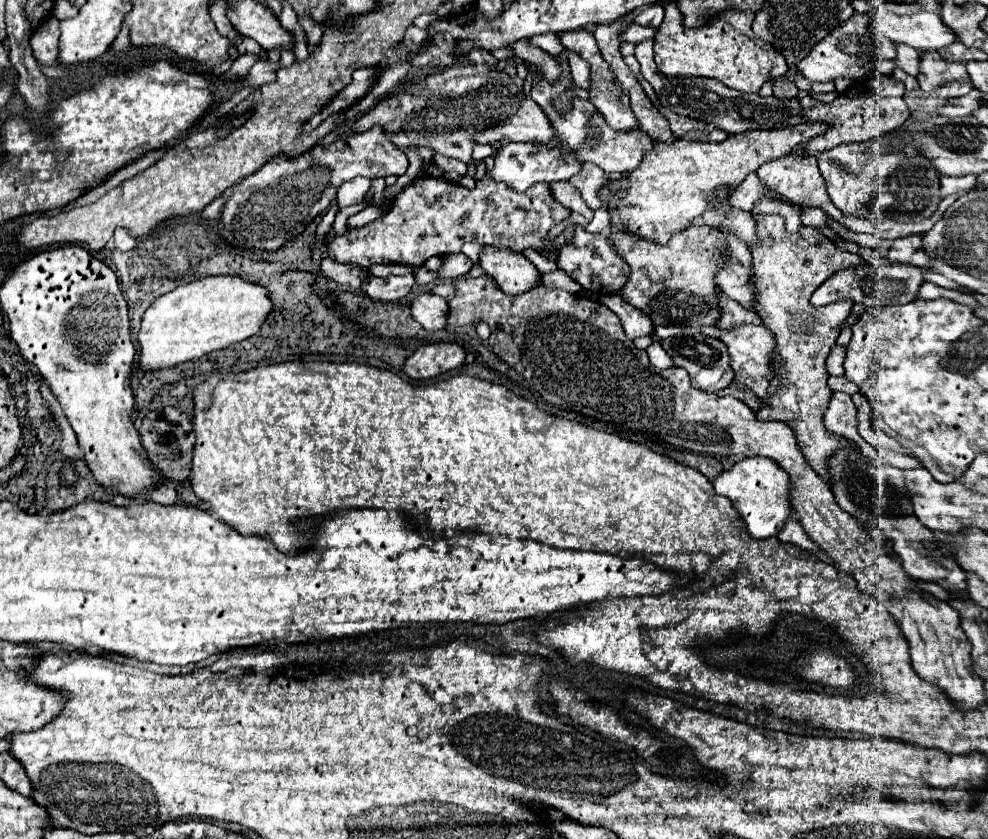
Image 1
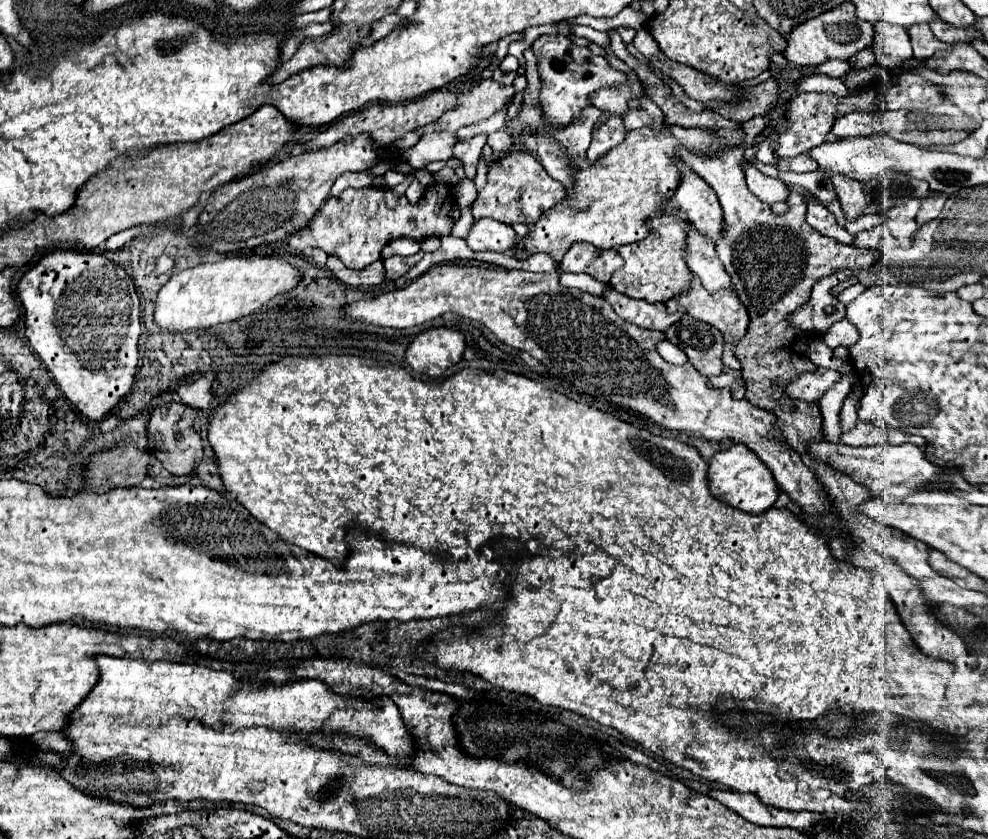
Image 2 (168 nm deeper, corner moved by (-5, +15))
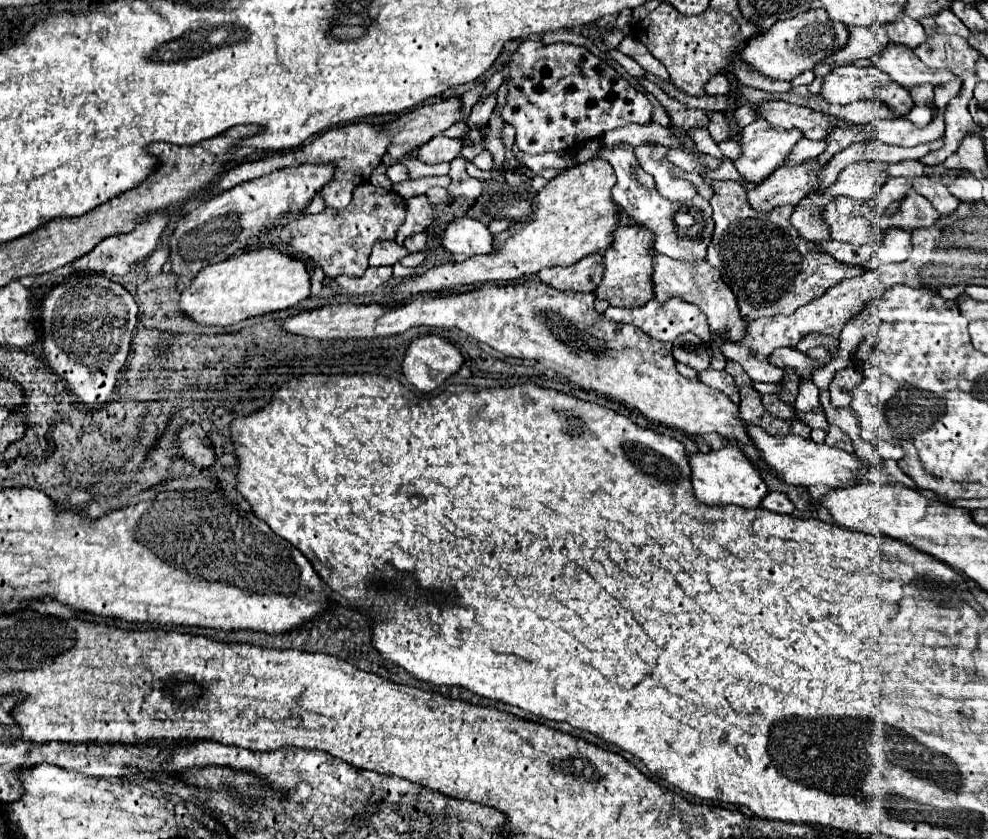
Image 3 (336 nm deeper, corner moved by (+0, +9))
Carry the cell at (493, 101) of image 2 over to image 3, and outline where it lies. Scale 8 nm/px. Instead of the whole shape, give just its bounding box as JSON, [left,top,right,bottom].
[385,97,465,159]

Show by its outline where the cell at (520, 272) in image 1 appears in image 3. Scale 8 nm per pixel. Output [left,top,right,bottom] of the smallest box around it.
[441,217,493,257]

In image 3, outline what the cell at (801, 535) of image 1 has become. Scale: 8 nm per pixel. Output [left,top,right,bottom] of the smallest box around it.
[761,491,795,513]

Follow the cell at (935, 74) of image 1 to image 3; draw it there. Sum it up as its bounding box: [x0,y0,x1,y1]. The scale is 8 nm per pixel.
[885,15,927,51]

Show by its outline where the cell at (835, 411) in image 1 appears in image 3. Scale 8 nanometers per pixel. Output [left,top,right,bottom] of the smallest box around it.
[763,395,797,419]

